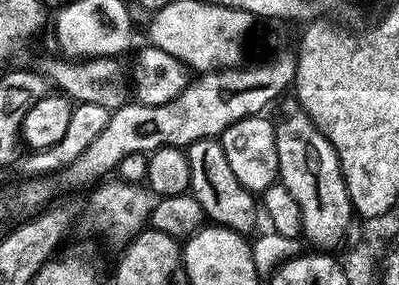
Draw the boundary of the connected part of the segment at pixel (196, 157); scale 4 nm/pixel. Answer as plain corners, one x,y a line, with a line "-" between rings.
208,137
188,146
189,162
191,163
191,183
189,184
193,197
203,207
206,218
214,225
222,225
242,235
249,232
259,221
259,201
254,194
239,183
235,171
227,163
227,155
223,151
220,140

